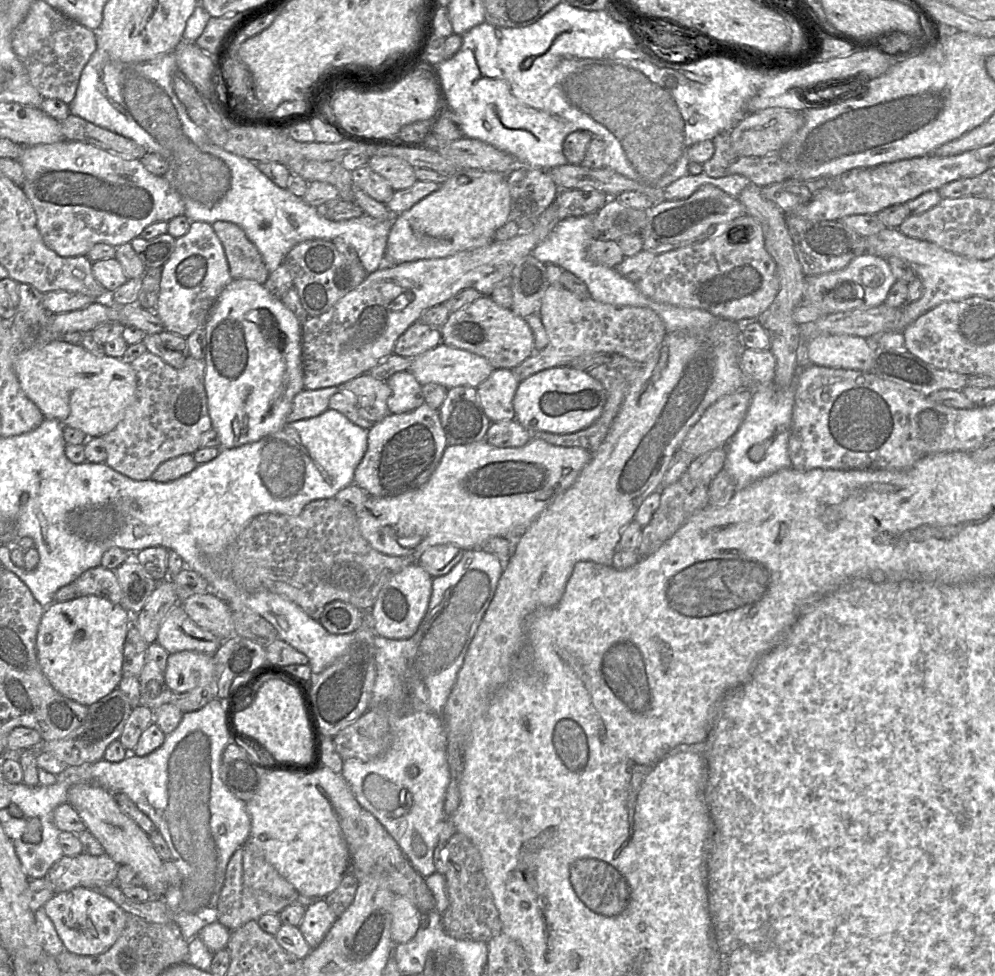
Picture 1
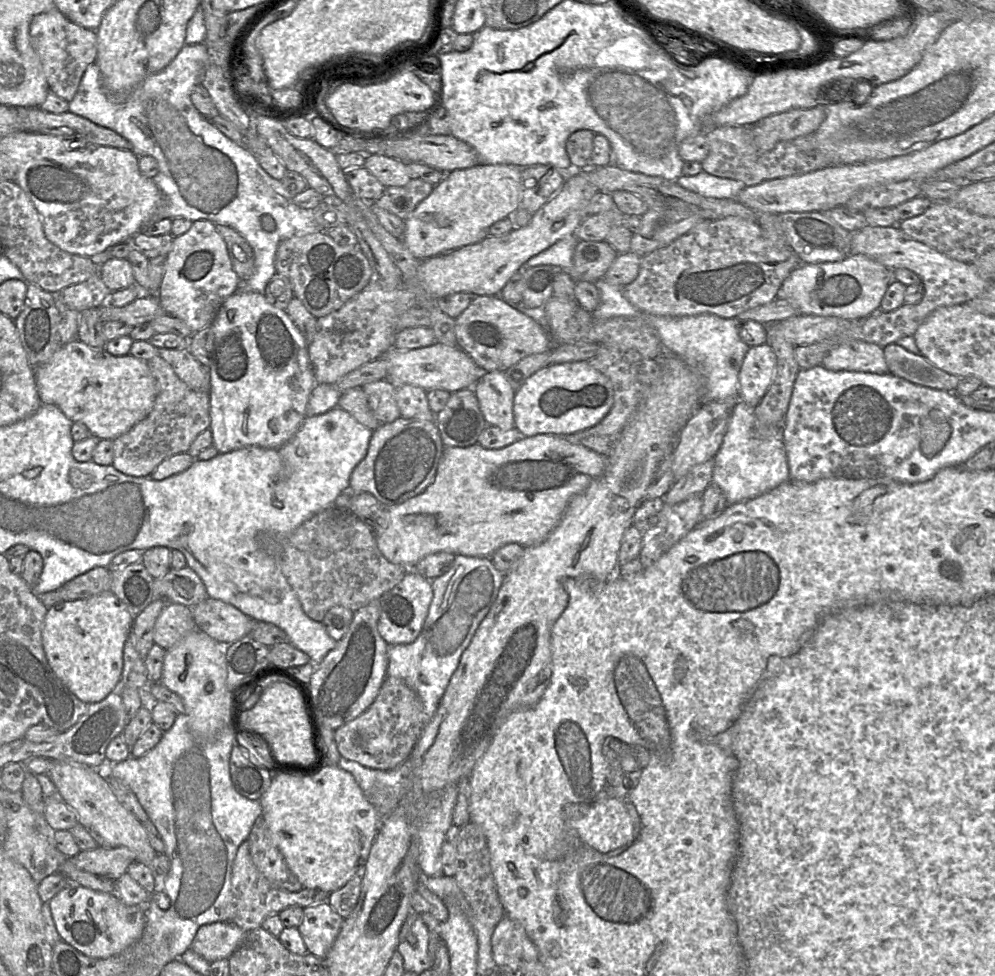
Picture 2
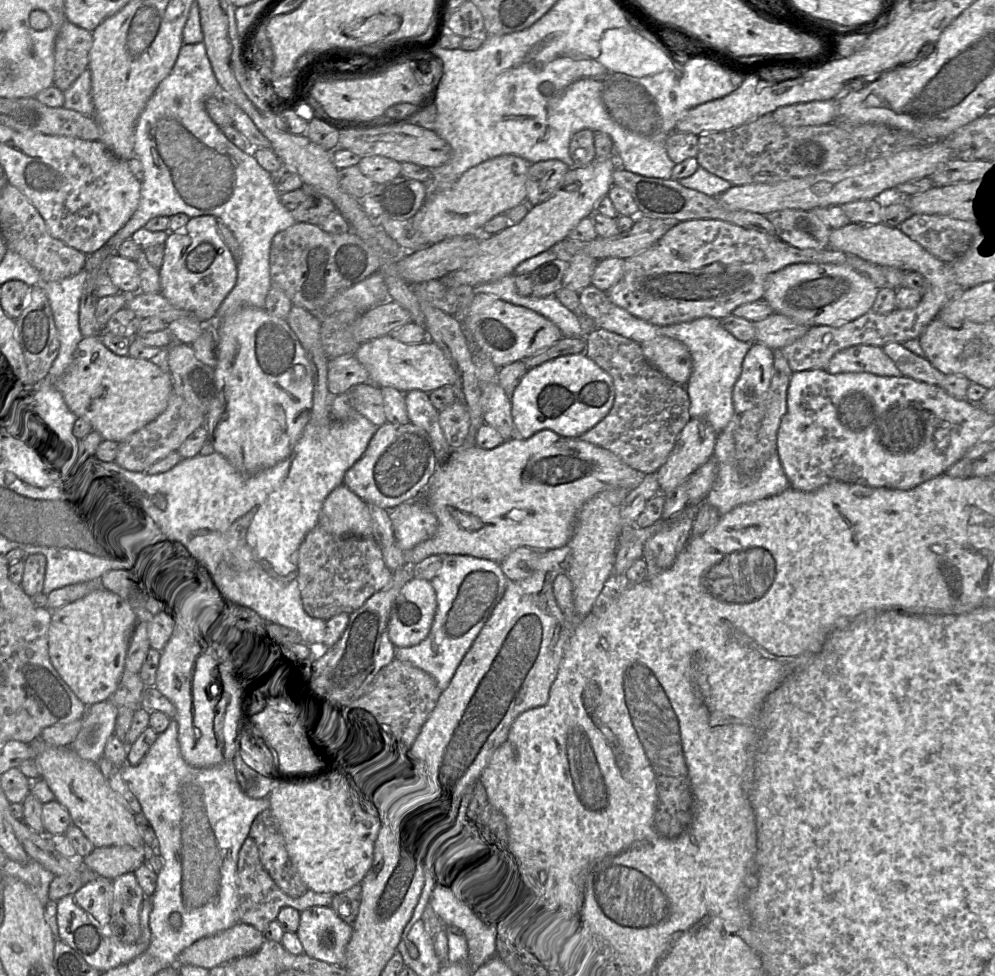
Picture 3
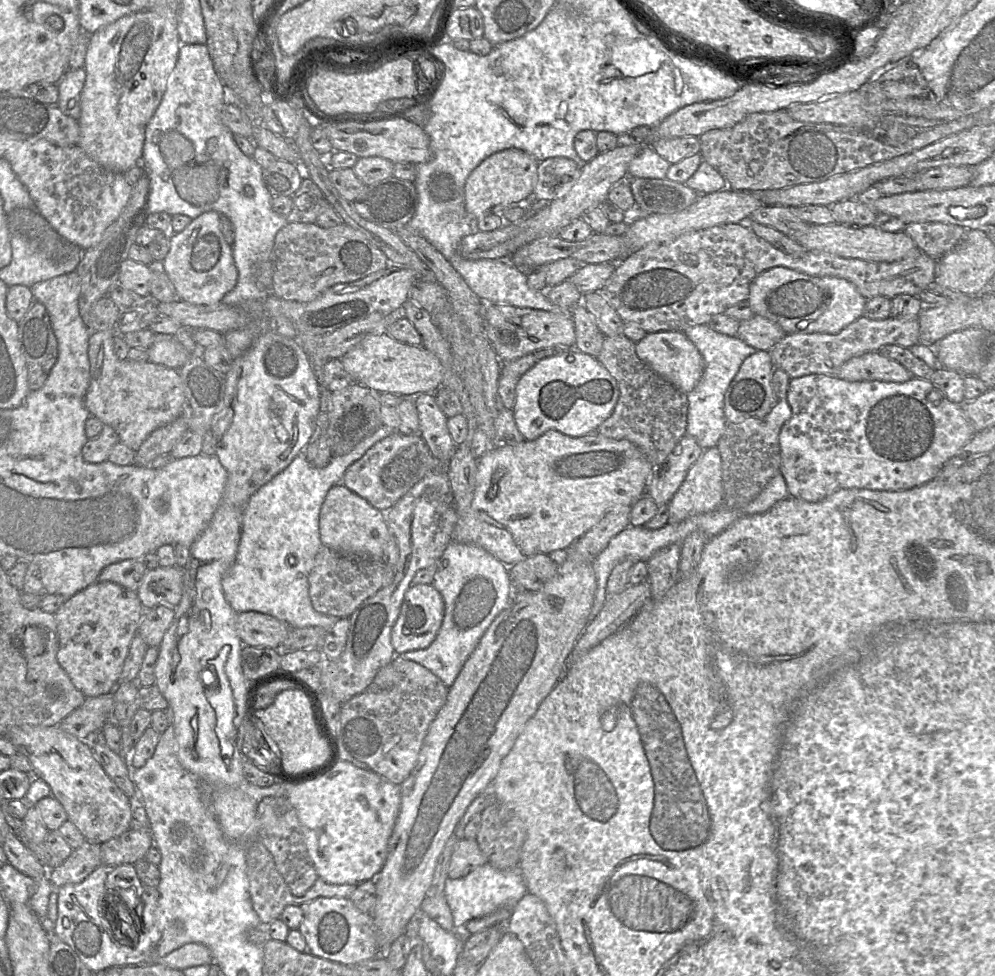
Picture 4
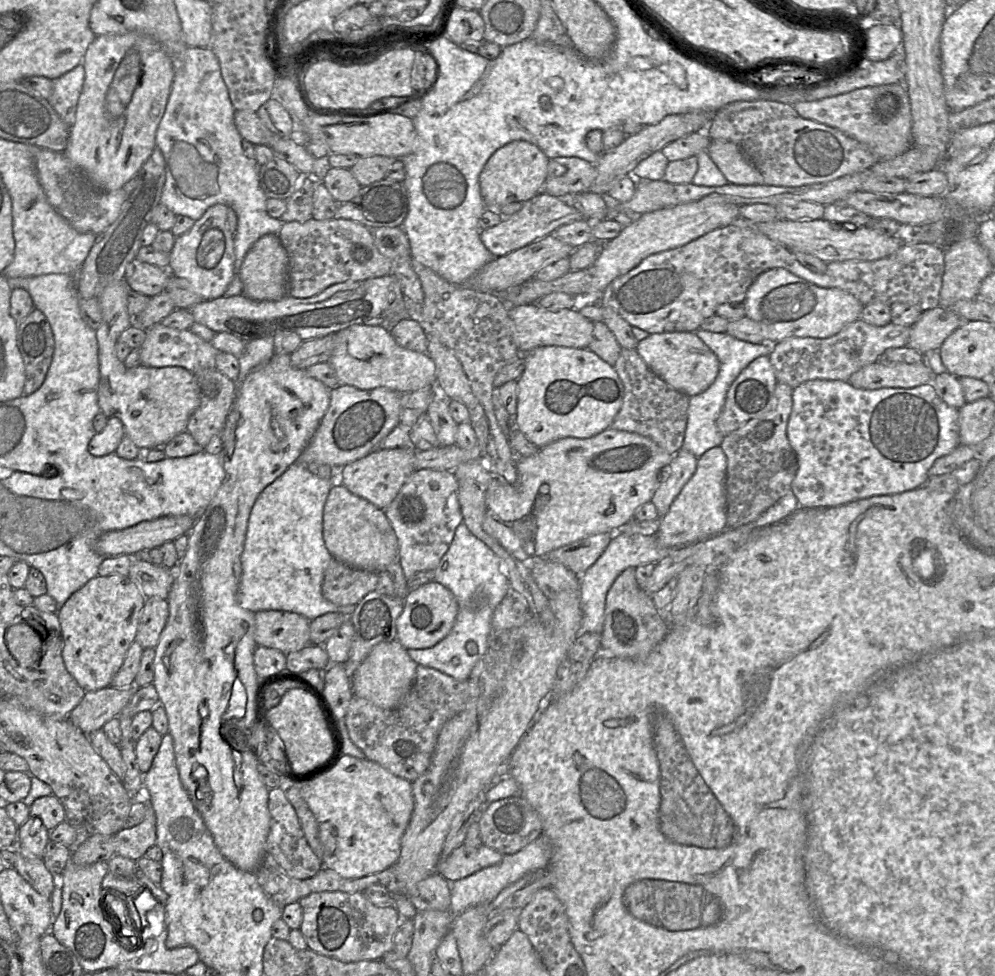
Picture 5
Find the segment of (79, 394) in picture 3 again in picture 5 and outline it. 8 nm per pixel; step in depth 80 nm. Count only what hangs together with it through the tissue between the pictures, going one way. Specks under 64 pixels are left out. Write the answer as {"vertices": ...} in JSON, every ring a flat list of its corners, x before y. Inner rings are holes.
{"vertices":[[125,279,107,286,97,297,99,299,102,323,96,330,99,357,98,405,100,412,107,417,119,418,129,437,141,450,162,448,176,435,187,430,190,416,199,405,199,389,194,374,180,366,148,367,139,365,128,368,116,355,116,343,123,330,131,326,131,316,128,312,128,296,131,289]]}

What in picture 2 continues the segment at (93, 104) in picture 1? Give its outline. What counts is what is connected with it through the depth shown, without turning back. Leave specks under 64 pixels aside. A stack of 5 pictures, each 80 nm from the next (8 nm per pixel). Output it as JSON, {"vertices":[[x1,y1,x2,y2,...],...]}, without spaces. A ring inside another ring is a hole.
{"vertices":[[185,43,164,69,147,76,125,100,113,100,102,84,97,63,93,62,87,66,75,96,68,103,68,111,115,131,130,143,136,155,152,156,157,161,158,173,153,181,163,198,154,215,154,221,182,217,191,222,207,220,238,231,252,247,255,258,255,271,248,280,242,281,240,288,264,294,268,282,276,273,275,258,280,242,323,229,316,222,313,209,297,206,281,181,269,176,252,152,244,145,230,140,195,108,190,93,195,85,200,84,204,70,209,64,210,56,204,43]]}

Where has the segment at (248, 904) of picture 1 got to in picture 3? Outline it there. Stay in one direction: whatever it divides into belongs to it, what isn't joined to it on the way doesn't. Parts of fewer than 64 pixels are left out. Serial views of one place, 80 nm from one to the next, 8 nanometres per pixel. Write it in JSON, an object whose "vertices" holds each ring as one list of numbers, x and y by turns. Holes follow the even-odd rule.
{"vertices":[[250,836,245,839,240,848,236,877,239,922,249,924,261,931,265,931,266,926,277,918,279,911,285,906,294,906,302,912,311,906,329,906,334,896,331,892,317,892,309,888,298,897,286,893,262,865,257,845]]}

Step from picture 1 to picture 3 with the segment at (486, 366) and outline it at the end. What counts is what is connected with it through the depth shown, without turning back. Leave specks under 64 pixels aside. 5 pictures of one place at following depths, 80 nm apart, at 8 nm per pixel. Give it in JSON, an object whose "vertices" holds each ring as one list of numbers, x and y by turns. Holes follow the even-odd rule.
{"vertices":[[384,335,362,343,354,356,369,373,369,382,380,388,393,387,403,393,411,390,430,392,457,381,457,371,440,347,430,340,419,344,404,344,393,336]]}

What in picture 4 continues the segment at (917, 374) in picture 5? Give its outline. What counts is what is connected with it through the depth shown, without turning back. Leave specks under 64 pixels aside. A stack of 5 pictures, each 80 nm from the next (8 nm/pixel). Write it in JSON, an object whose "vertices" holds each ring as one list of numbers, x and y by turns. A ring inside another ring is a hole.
{"vertices":[[879,351,855,356,845,362,836,377,851,382,883,381,903,383,914,376,895,360,883,356]]}

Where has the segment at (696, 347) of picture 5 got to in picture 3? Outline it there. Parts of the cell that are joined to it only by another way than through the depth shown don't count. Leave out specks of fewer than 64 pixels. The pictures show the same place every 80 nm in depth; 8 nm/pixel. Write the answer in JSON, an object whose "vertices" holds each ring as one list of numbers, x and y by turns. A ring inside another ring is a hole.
{"vertices":[[659,336,640,344,647,361,679,385,686,385,692,372,692,358,678,340]]}

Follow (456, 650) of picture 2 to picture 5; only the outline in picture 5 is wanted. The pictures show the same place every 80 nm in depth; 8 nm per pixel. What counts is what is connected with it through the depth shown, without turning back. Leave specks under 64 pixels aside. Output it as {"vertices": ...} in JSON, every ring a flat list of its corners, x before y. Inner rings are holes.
{"vertices":[[462,522,449,549,433,572,433,581,448,588,458,603,458,614,450,633,435,646,407,649,419,665,434,668,458,681,467,681,474,665,494,642,492,617,510,590,506,566,500,558]]}

